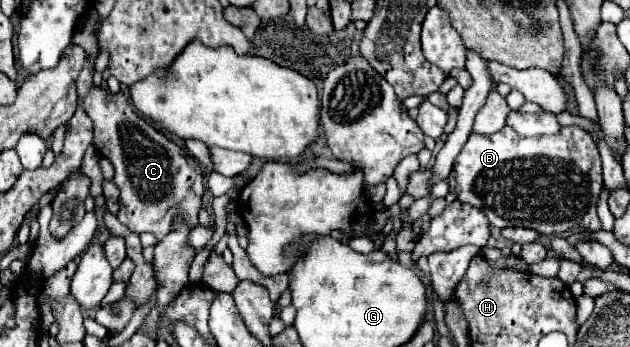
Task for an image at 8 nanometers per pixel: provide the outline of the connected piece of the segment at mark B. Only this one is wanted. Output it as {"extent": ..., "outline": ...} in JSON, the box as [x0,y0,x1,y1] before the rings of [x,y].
{"extent":[450,126,602,238],"outline":[[[504,126],[498,134],[490,136],[470,134],[450,172],[450,190],[458,196],[460,202],[468,202],[470,206],[480,208],[490,218],[494,228],[532,228],[546,238],[560,236],[572,228],[592,232],[602,230],[596,214],[598,198],[602,192],[602,162],[596,144],[592,144],[592,136],[578,126],[564,126],[560,134],[534,138],[518,136],[510,126]]]}

